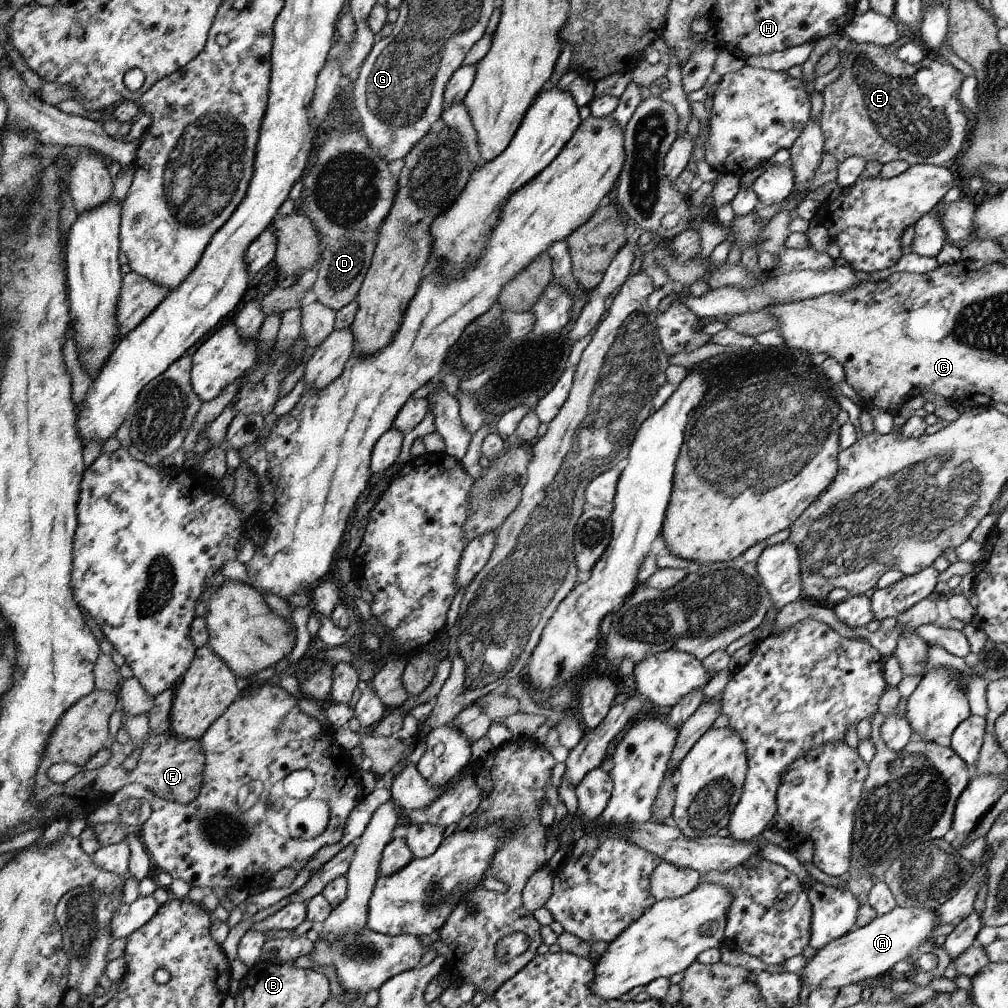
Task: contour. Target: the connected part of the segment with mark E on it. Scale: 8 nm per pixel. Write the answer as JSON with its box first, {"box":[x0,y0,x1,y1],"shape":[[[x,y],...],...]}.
{"box":[821,43,968,166],"shape":[[[854,43],[852,58],[843,66],[838,79],[821,91],[823,98],[822,134],[824,152],[834,154],[838,163],[852,156],[876,160],[880,164],[904,160],[910,165],[945,166],[960,154],[962,144],[968,139],[968,114],[958,99],[963,73],[946,59],[926,55],[915,65],[897,57],[884,45]]]}

